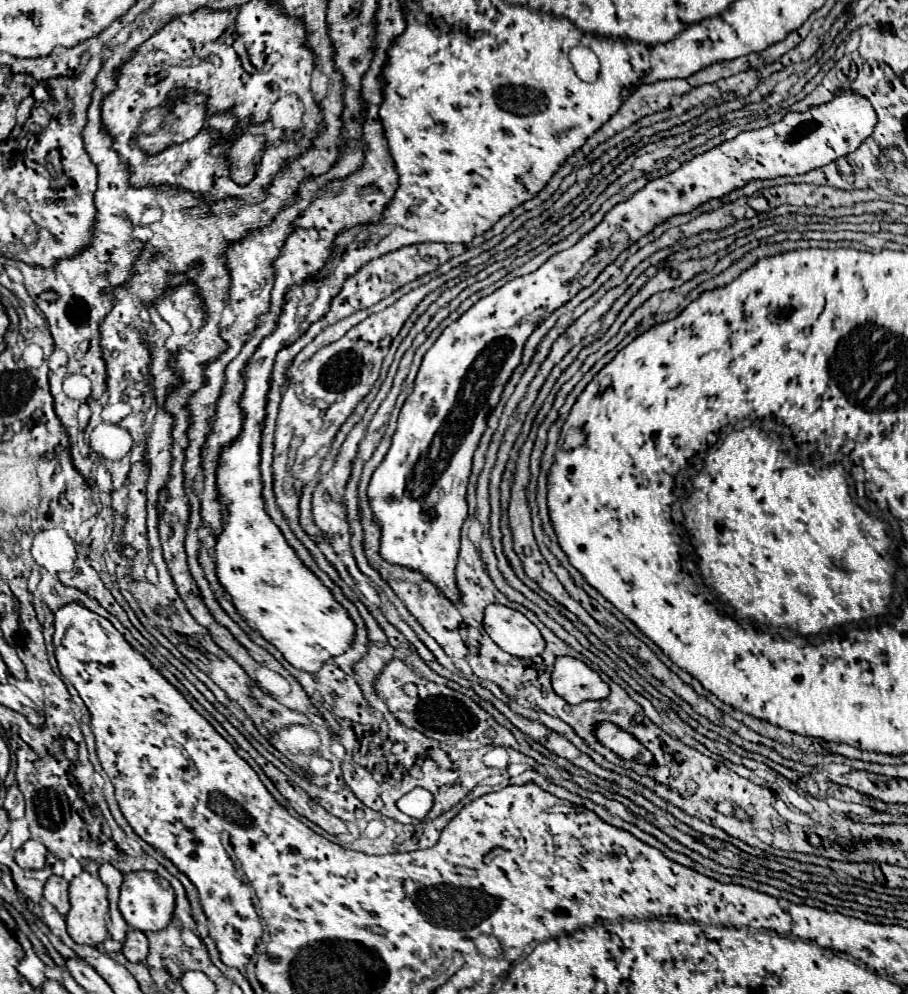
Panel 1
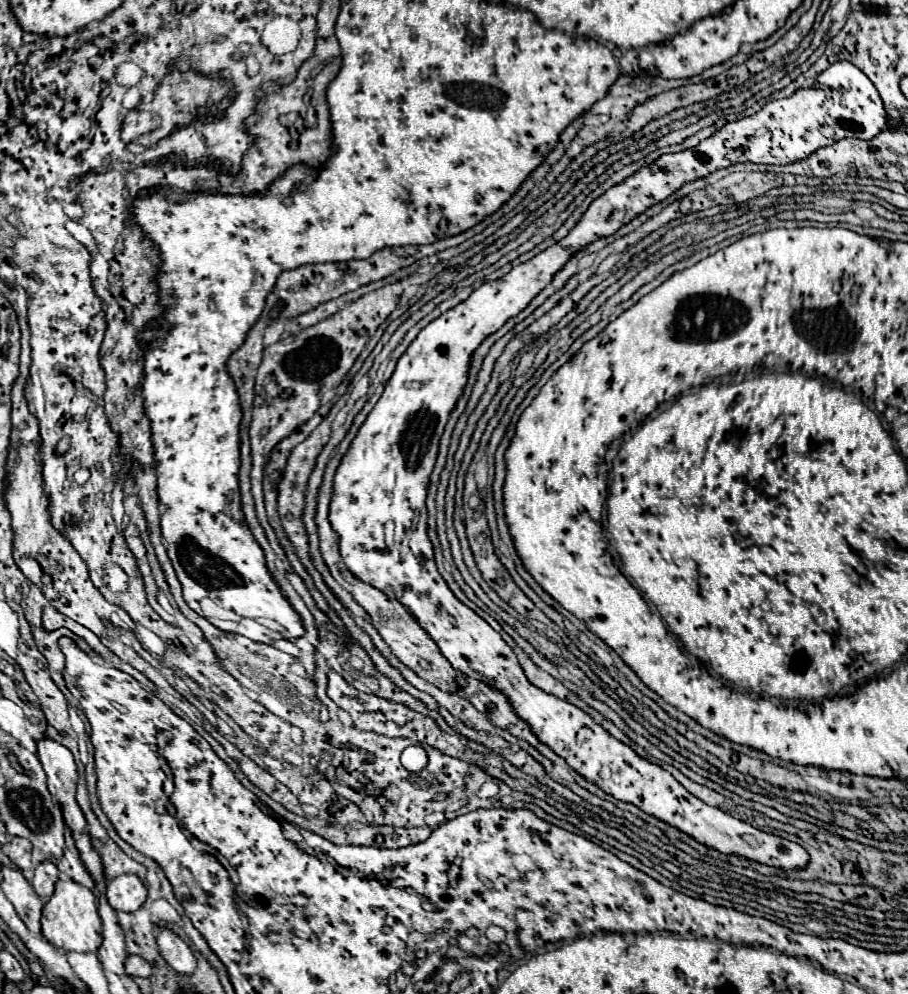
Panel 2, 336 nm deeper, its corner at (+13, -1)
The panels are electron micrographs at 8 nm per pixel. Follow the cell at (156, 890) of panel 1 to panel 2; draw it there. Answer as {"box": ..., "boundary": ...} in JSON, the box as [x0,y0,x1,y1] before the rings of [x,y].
{"box":[107,875,147,913],"boundary":[[[119,875],[107,883],[107,901],[115,911],[133,913],[147,899],[147,887],[137,875]]]}

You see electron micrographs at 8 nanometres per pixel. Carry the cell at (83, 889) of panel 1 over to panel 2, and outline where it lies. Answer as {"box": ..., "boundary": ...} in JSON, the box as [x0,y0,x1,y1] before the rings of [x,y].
{"box":[41,879,103,953],"boundary":[[[59,879],[55,883],[55,893],[49,899],[49,903],[43,907],[43,917],[45,917],[41,919],[43,935],[55,947],[61,947],[67,951],[81,951],[81,953],[93,951],[95,953],[103,943],[103,935],[101,935],[103,925],[97,913],[97,897],[87,887],[71,879],[65,879],[65,881]]]}

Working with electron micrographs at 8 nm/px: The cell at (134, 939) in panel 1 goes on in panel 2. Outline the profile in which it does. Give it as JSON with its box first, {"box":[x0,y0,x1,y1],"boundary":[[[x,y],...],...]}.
{"box":[125,955,151,977],"boundary":[[[129,955],[127,961],[125,961],[125,971],[133,977],[149,977],[151,975],[151,965],[139,955]]]}

